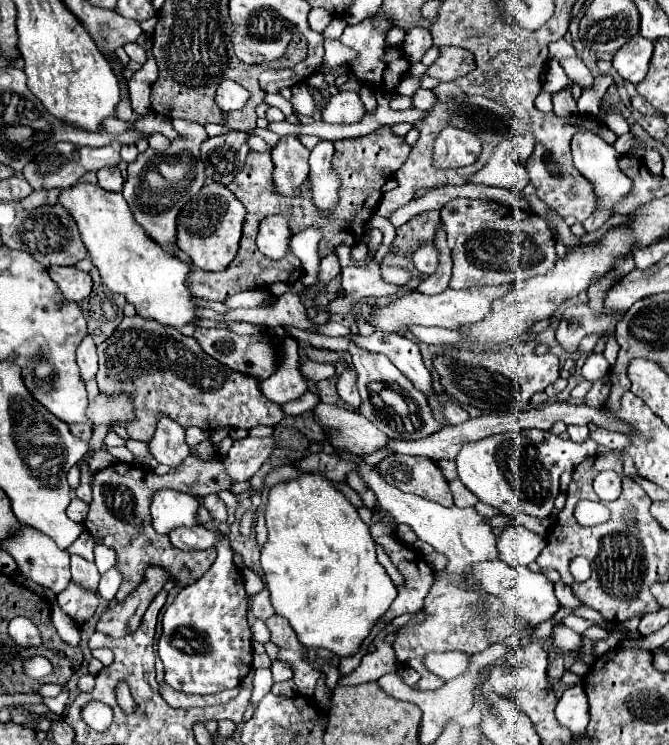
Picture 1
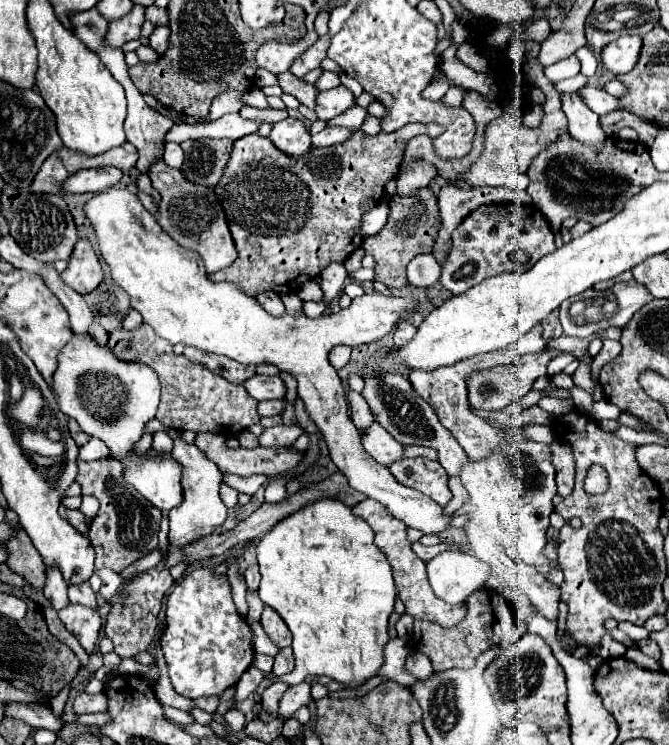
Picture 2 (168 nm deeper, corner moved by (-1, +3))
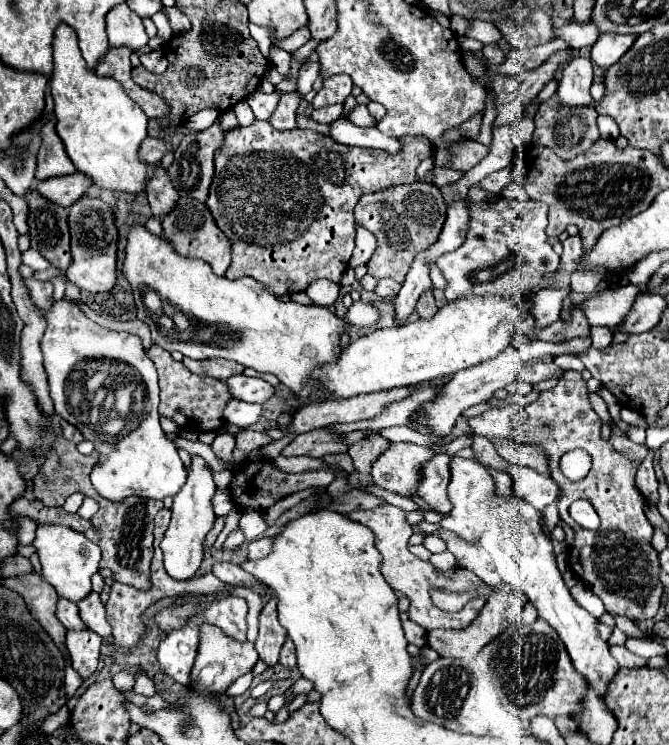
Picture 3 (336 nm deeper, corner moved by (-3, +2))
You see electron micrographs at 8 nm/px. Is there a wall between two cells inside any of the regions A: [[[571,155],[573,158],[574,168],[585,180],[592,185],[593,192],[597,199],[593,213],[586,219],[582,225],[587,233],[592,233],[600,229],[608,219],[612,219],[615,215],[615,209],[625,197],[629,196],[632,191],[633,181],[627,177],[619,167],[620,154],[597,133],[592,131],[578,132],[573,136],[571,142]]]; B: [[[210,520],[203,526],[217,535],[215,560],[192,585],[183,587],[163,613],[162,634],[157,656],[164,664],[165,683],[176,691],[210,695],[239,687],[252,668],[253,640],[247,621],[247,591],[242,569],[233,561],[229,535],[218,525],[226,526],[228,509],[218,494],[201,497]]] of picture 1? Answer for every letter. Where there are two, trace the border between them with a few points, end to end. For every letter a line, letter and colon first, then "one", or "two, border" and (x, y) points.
A: one
B: one

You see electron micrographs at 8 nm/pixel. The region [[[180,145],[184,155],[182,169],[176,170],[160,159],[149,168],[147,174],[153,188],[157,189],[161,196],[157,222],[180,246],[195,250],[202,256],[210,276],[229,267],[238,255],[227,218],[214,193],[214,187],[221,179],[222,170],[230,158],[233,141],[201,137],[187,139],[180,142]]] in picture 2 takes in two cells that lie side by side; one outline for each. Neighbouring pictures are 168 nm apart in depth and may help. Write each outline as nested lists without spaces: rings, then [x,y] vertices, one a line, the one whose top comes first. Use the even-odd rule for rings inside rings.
[[[201,137],[180,142],[184,159],[180,172],[185,181],[214,189],[222,176],[233,141]]]
[[[163,159],[149,168],[147,175],[151,178],[153,188],[157,189],[161,196],[156,216],[161,229],[183,248],[198,252],[203,258],[209,276],[233,264],[238,252],[214,189],[185,181],[180,170],[168,166]]]

